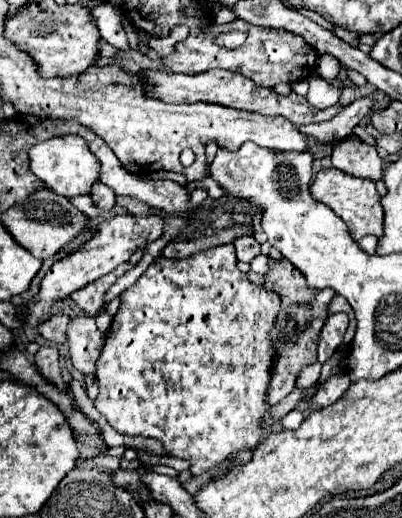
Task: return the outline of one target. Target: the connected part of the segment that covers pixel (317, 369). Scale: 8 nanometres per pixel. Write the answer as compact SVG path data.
M319 362L303 368L301 374L299 374L299 380L297 380L297 388L309 388L309 386L313 386L319 380L319 374L321 374L321 364Z

